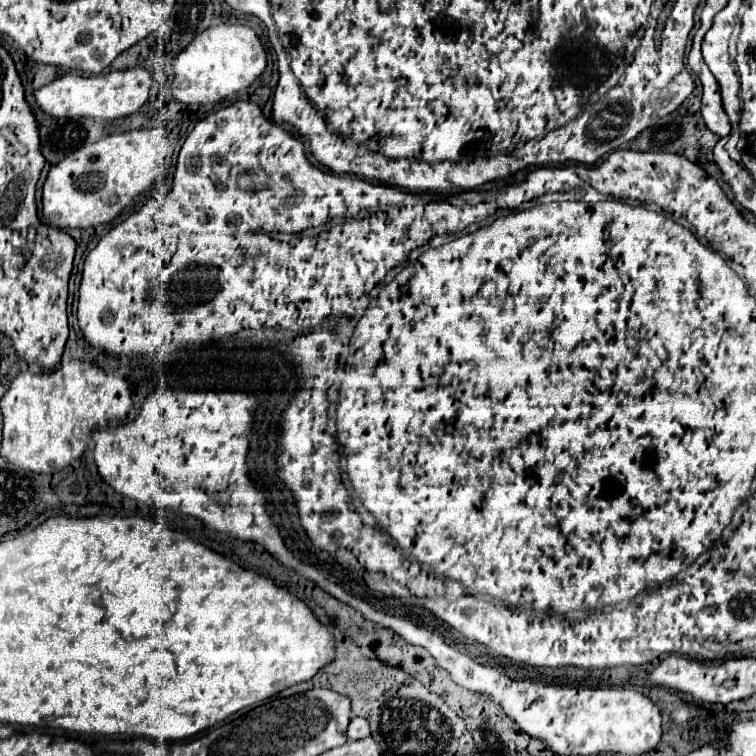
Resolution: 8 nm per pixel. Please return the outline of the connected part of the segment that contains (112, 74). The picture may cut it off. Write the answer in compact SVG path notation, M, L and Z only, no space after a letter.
M143 67L127 71L109 71L105 75L81 77L65 75L35 91L35 101L49 117L95 117L95 119L119 119L137 113L149 97L151 73Z

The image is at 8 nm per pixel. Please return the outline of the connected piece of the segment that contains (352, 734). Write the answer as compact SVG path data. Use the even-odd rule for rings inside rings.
M353 717L351 723L349 723L349 729L347 729L347 737L351 741L357 741L357 739L363 739L371 735L370 725L367 725L365 719L359 719L359 717Z

